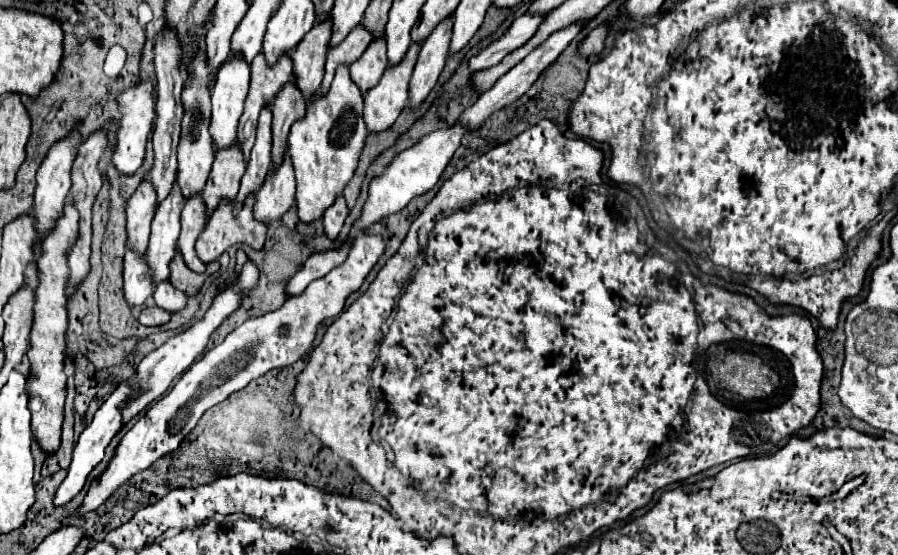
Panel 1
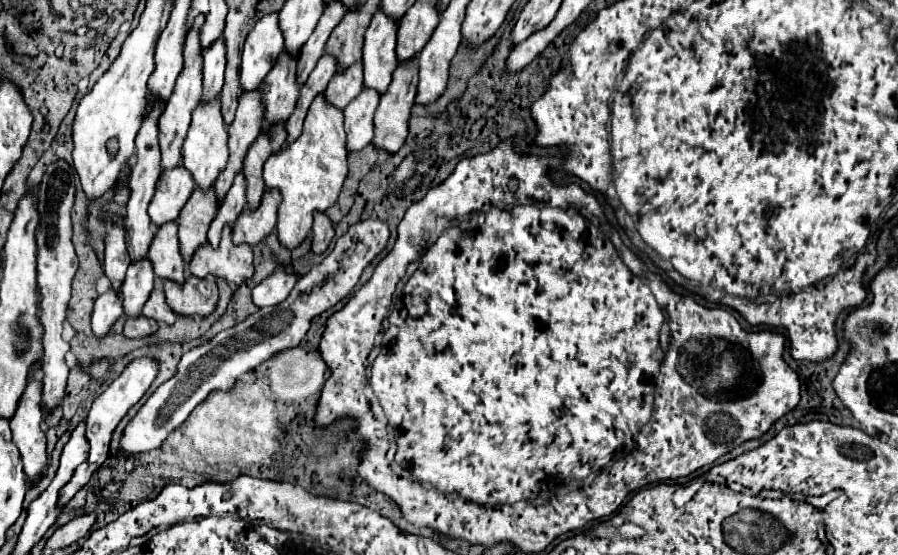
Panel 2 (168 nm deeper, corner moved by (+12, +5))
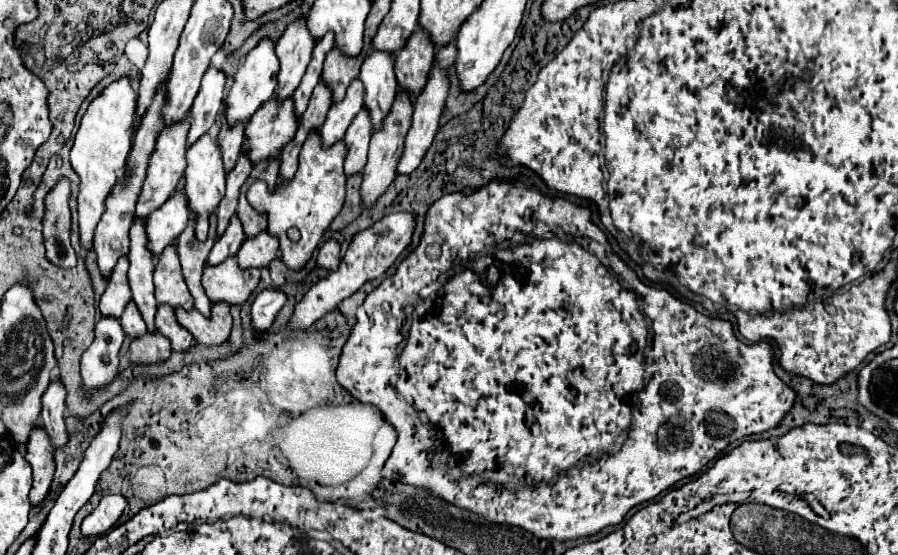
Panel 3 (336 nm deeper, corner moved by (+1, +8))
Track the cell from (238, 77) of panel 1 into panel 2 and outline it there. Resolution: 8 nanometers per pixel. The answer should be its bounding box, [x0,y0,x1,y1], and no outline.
[182,97,228,191]

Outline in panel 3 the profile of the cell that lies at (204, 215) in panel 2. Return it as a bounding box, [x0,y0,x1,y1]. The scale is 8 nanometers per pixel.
[177,214,217,316]

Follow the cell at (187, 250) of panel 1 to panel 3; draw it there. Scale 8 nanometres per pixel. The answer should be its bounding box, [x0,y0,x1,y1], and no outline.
[155,244,193,310]

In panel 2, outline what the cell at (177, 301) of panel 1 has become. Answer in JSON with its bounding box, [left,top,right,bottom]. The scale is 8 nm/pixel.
[142,287,176,325]

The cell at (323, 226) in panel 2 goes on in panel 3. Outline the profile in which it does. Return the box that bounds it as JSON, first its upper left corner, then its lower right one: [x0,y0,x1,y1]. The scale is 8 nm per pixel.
[317,238,339,270]

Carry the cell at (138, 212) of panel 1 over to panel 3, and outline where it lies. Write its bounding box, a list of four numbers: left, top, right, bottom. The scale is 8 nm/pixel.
[99,256,131,318]

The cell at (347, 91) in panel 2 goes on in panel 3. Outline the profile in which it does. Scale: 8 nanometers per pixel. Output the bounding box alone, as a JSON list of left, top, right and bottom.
[321,78,365,146]

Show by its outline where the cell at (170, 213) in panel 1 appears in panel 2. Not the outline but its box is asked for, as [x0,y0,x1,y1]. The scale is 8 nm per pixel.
[122,259,154,319]

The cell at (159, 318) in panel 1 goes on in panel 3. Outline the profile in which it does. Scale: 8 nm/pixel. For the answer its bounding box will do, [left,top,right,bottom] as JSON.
[131,332,171,364]

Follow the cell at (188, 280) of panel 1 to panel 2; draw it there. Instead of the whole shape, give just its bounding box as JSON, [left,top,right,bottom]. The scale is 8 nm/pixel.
[164,277,218,317]

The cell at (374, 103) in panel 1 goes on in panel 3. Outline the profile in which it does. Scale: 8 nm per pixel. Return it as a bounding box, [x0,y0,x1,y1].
[345,106,373,176]

